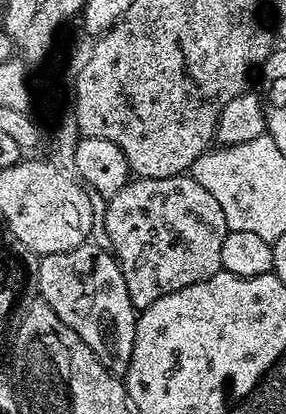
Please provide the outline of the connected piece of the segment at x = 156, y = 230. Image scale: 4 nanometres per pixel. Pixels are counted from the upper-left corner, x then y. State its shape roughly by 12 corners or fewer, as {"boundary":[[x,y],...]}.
{"boundary":[[187,173],[107,199],[137,311],[221,273],[229,228]]}

